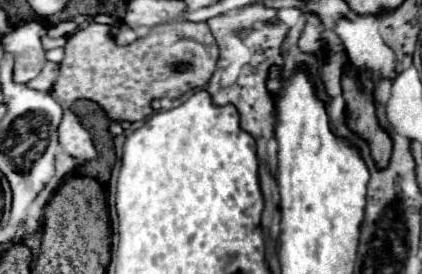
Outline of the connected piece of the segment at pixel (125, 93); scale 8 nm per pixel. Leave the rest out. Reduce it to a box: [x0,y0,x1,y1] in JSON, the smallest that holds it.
[50,21,218,164]

